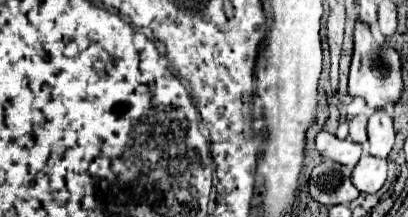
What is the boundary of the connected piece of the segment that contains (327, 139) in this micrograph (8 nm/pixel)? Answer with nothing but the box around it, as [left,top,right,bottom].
[316,132,362,166]

